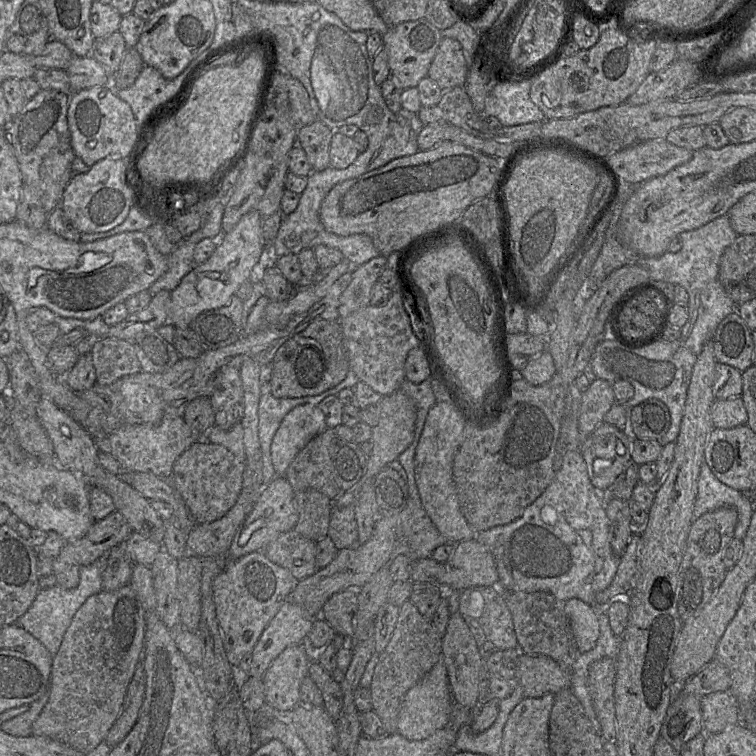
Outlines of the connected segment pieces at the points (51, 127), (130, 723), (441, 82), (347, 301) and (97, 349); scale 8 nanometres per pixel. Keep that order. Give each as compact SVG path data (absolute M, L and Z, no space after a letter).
M41 89L32 99L27 100L21 111L13 117L8 134L23 184L39 190L41 204L47 214L56 207L61 207L64 189L72 178L71 164L75 154L67 121L70 97L57 90Z
M141 659L128 685L121 712L105 737L104 741L110 748L119 744L136 723L144 699L145 683L146 675Z
M443 38L431 62L427 77L444 92L464 86L469 71L461 44L453 38Z
M378 255L365 264L352 266L351 282L340 296L339 318L347 317L370 305L372 287L387 264L387 257Z
M114 337L94 340L91 358L96 382L109 385L116 380L142 371L136 350L129 341Z

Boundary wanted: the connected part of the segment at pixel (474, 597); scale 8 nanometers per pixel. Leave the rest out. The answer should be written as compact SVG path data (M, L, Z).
M472 586L461 590L458 612L473 634L483 659L494 652L518 647L511 612L497 586Z

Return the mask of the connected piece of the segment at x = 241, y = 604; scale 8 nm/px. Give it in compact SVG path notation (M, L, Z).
M254 551L239 559L228 560L224 569L215 577L213 601L216 617L222 633L227 659L235 669L250 655L263 630L280 606L288 599L297 581L288 569L271 562L262 551Z

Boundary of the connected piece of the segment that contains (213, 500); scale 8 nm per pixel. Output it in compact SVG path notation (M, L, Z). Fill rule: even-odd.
M194 442L174 462L172 485L182 496L197 524L210 523L223 517L236 503L242 489L245 463L239 462L226 447L211 442Z

